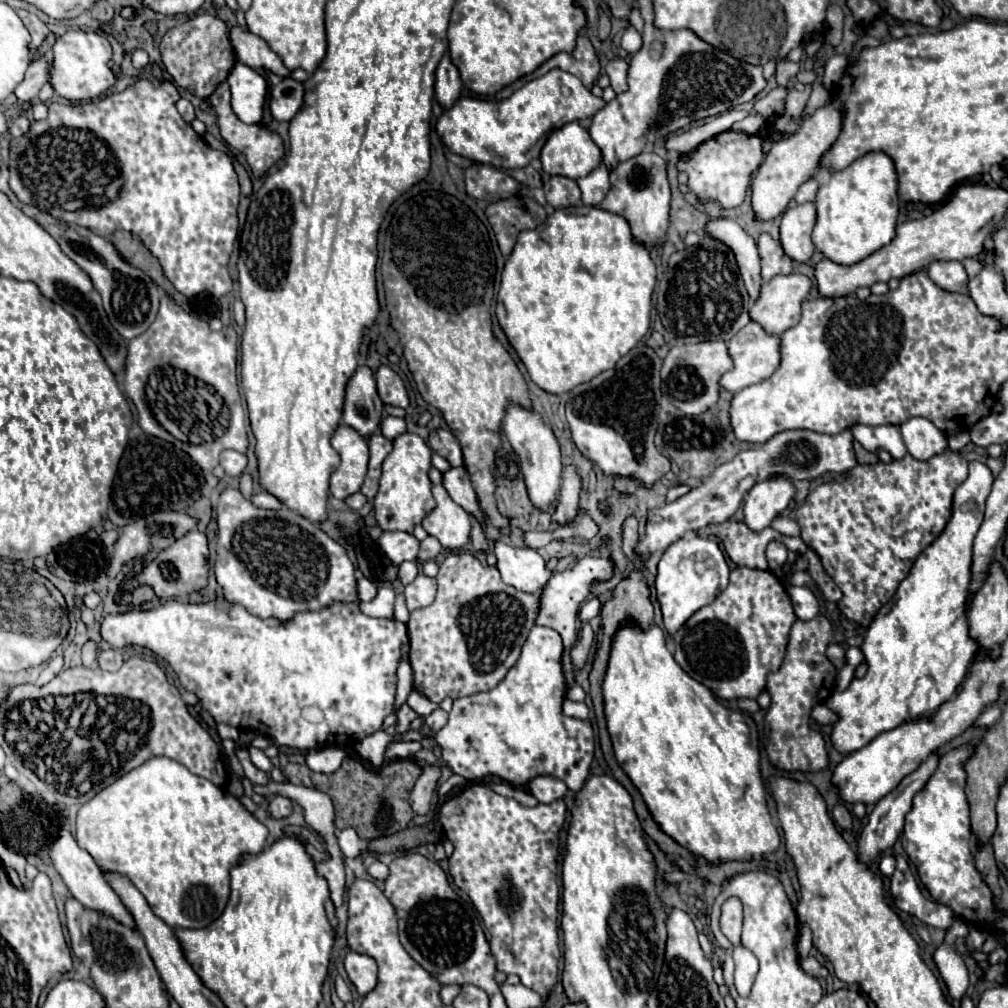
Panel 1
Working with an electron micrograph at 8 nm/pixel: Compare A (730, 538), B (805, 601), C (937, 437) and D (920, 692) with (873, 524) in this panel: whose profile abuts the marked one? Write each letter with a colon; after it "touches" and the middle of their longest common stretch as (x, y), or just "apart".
A: touches (803, 542)
B: apart
C: touches (930, 457)
D: touches (926, 547)

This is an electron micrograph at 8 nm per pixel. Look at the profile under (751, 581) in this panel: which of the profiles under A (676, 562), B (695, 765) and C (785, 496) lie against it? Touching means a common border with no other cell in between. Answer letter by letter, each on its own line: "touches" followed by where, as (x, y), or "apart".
A: touches (705, 605)
B: touches (695, 679)
C: apart

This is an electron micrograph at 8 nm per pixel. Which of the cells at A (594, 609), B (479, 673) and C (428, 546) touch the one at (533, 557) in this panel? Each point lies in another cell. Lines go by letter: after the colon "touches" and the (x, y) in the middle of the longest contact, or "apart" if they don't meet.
A: apart
B: touches (512, 585)
C: apart

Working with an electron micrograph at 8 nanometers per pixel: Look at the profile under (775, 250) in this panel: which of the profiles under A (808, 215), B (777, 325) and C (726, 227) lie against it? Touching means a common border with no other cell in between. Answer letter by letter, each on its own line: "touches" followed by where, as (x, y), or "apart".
A: touches (785, 252)
B: touches (776, 275)
C: touches (760, 262)

